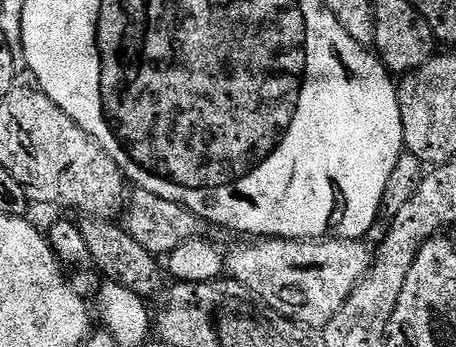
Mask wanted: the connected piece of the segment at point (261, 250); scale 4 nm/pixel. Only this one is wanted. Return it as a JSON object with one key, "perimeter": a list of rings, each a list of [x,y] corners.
{"perimeter":[[[256,239],[251,243],[227,254],[227,276],[246,286],[276,313],[312,331],[323,330],[342,311],[348,296],[374,264],[373,250],[368,250],[363,240]]]}

